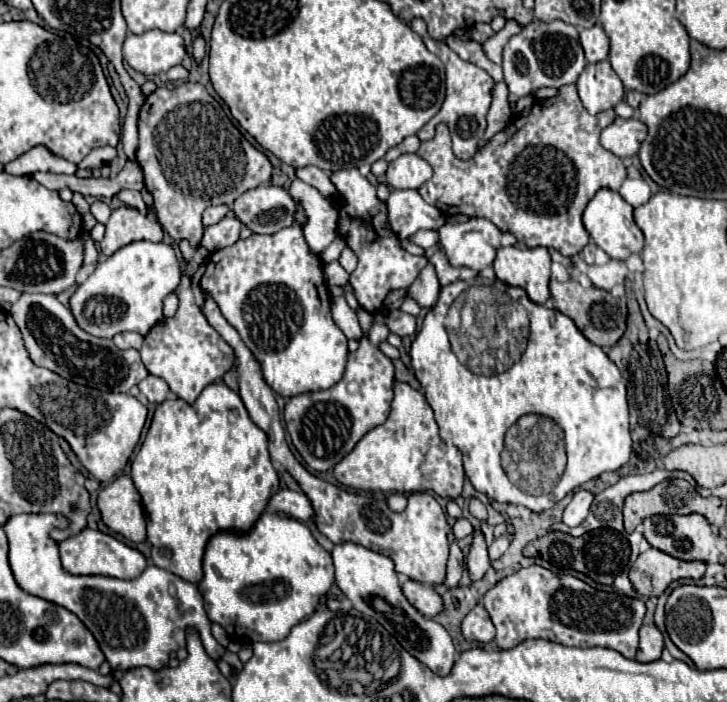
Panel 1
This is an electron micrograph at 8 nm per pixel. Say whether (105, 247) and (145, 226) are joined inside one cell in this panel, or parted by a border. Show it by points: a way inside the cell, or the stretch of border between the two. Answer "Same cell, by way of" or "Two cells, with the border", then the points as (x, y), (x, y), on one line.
Same cell, by way of (126, 237)

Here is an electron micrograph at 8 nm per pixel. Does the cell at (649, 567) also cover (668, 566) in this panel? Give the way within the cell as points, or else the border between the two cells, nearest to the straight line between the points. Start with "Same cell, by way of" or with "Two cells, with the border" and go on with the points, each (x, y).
Same cell, by way of (659, 565)

